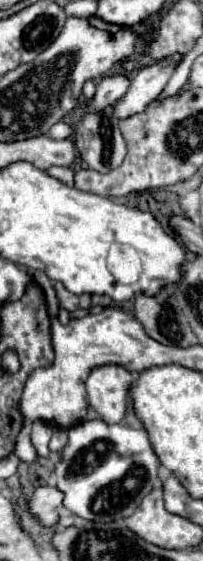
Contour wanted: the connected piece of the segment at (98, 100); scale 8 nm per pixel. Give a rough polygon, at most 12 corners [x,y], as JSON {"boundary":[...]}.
{"boundary":[[126,74],[102,78],[90,110],[112,106],[130,86]]}

